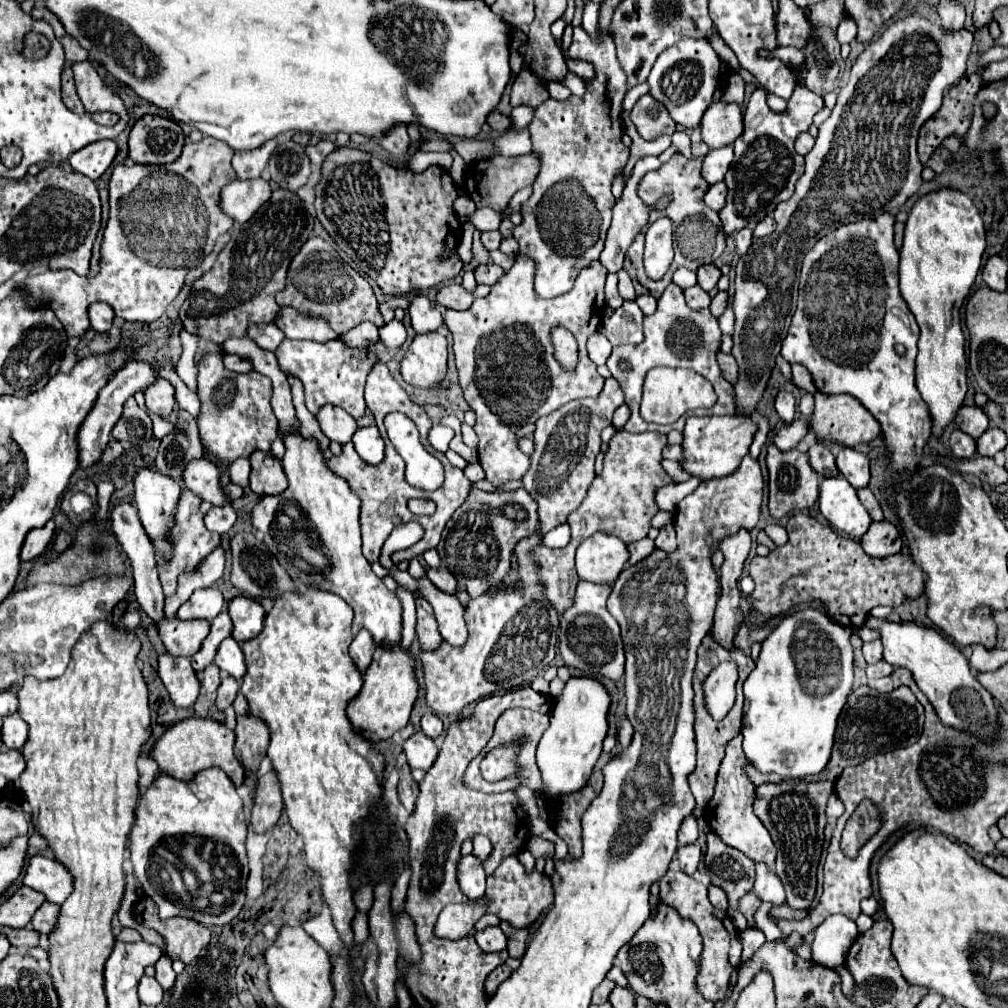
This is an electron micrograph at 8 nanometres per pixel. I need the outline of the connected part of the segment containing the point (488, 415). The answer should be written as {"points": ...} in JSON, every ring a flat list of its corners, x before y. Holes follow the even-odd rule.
{"points":[[518,255,512,269,506,271,506,275,492,287,488,297,474,299,472,307,466,311,446,311,444,325,454,335,458,379,460,379,460,387,464,391,466,403,476,413,474,431,480,437,478,453,480,453,480,463,486,471,486,479,490,483,502,485,506,481,520,479,528,471,530,457,518,449,516,435,514,435,520,429,520,425,526,425,546,415,544,413,546,409,558,409,572,399,598,397,598,393,602,391,604,379,598,375,596,365,588,359,586,339,600,327,600,315,604,313,604,307,606,307,606,301,604,301,606,275,608,273,604,265,600,261,592,261,586,269,578,273,574,287,568,293,554,299,542,299,534,291,534,261,530,257],[554,327,570,329,570,333,576,337,578,365,574,371,566,371,554,357,554,345,550,341,550,329]]}

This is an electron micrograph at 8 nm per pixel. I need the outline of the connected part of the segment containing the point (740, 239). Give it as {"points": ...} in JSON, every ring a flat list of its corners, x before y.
{"points":[[740,229,736,233,736,251,738,251,738,255,746,253,750,243,752,243,752,229]]}

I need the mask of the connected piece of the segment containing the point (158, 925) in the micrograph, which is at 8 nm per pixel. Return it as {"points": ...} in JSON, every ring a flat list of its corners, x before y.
{"points":[[146,897,142,923,166,939,166,953,170,959,180,959,186,965,190,965,210,941,210,931,192,919,174,917,162,921,150,897]]}

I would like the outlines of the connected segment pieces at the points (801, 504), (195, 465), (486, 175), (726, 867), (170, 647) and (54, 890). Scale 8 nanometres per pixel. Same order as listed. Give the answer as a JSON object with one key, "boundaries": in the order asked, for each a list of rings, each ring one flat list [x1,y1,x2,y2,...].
{"boundaries":[[[768,445,766,455,768,471,770,471,770,513,774,519,780,519,796,509,808,509,818,499,818,473,810,467,808,455,792,449,792,451,780,451,776,445]],[[194,459,186,465,184,469,184,483,186,487,196,493,202,501,208,501,216,507,222,505,232,505,232,501,228,499,222,483,220,483,220,471,214,463,210,463,208,459]],[[528,153,522,157,490,157,490,159,480,159,474,161,468,167,468,177,466,177,466,193,468,197,476,203,476,207,490,207,498,213,502,213,512,195,528,185,534,183,534,179,538,177,538,169,540,169,540,161,538,161,538,153]],[[708,833,708,851,704,857,706,871,712,877,712,885,722,887,730,901,730,911,734,911,734,919,740,917,738,901,746,893,752,891,754,885,754,861,750,861,742,851,728,847,720,841,716,833]],[[178,617,164,619,156,625,166,651,174,657,192,657,210,633,210,623,204,619,182,621]],[[34,855,26,867,24,885,44,893,50,903,62,905,74,891,74,877,70,877,70,871,58,865,52,857]]]}

